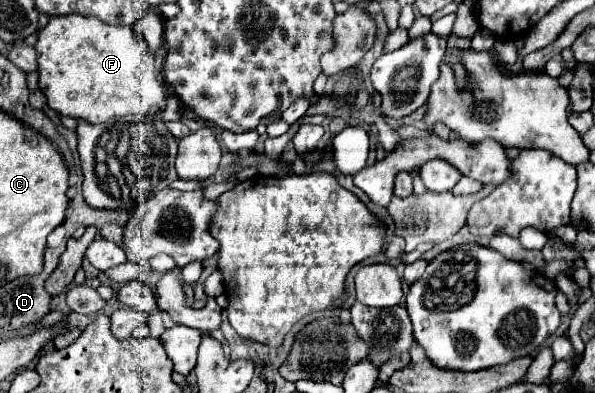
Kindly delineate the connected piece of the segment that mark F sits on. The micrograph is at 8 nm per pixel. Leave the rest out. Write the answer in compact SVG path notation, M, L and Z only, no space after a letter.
M51 17L35 43L39 53L39 89L59 115L85 119L93 125L123 115L157 115L165 109L163 79L153 67L153 55L137 39L133 27L109 25L97 17Z

